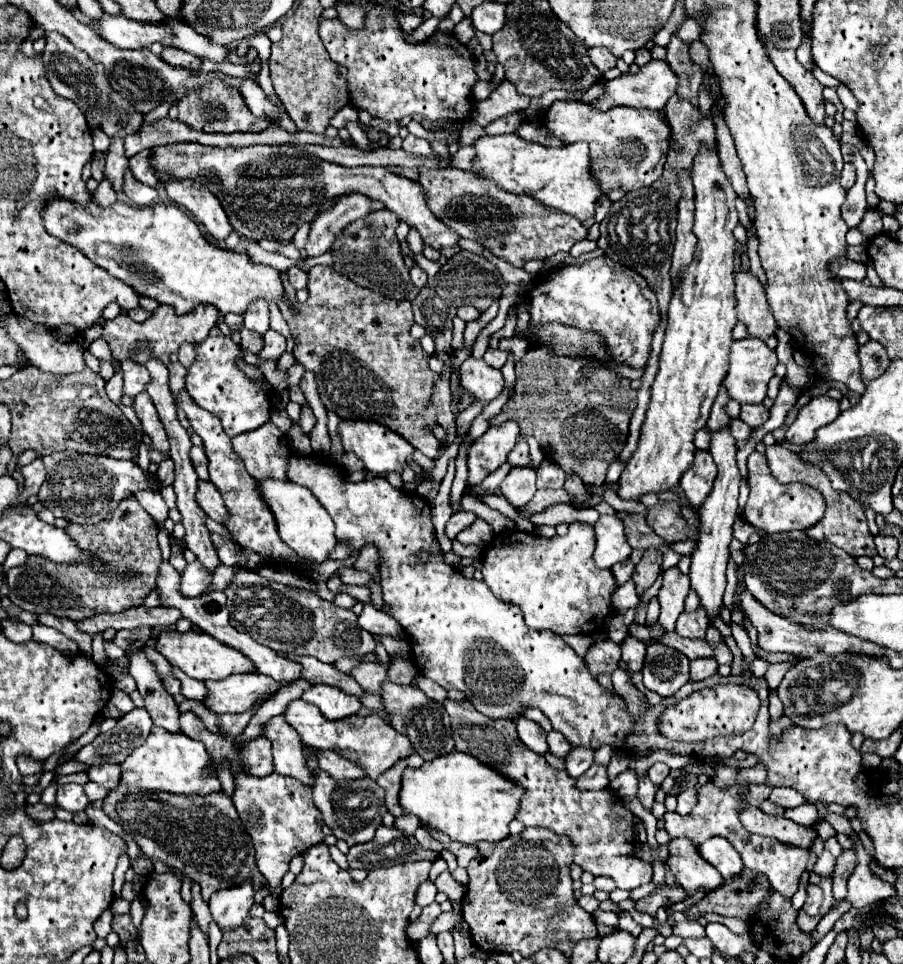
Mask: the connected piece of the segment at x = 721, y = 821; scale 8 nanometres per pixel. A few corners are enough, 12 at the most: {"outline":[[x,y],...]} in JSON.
{"outline":[[750,784],[698,788],[686,816],[666,812],[672,838],[726,838],[746,868],[790,898],[810,854],[752,834],[740,810]]}

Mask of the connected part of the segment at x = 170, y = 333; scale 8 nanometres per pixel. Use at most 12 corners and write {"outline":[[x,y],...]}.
{"outline":[[158,306],[144,322],[128,314],[104,322],[118,362],[146,364],[216,326],[216,308],[176,314]]}

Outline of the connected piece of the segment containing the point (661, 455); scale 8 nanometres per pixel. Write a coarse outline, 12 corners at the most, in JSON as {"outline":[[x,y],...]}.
{"outline":[[700,148],[694,262],[616,494],[680,486],[728,372],[736,192]]}

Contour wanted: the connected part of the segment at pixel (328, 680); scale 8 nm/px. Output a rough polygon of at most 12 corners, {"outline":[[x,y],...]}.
{"outline":[[288,656],[304,666],[302,678],[336,686],[346,694],[366,694],[350,674],[308,656]]}

